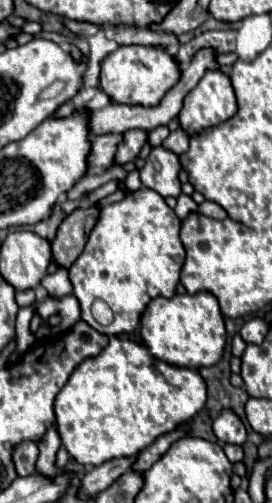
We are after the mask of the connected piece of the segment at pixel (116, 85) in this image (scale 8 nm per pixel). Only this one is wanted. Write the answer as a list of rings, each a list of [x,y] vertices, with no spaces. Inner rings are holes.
[[[119,46],[115,52],[107,54],[101,62],[99,88],[117,104],[139,104],[139,106],[157,106],[165,92],[177,84],[181,72],[175,58],[165,50],[153,46]]]

